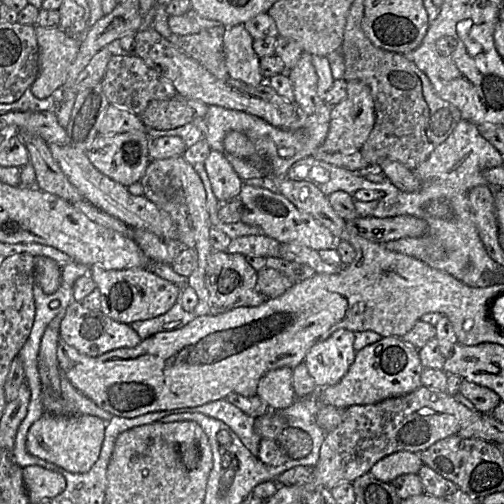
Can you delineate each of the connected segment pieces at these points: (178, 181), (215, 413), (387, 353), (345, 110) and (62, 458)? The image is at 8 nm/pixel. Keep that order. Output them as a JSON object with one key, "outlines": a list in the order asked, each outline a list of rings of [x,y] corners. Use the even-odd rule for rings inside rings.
{"outlines":[[[[182,155],[162,160],[150,160],[139,182],[143,186],[143,196],[166,212],[174,222],[177,239],[182,247],[194,251],[196,266],[187,278],[186,286],[193,288],[198,296],[198,303],[193,311],[196,317],[208,315],[209,292],[205,285],[205,276],[209,257],[214,251],[209,240],[212,224],[207,210],[206,191],[201,178]]],[[[220,399],[196,407],[176,409],[175,413],[201,413],[224,422],[238,436],[241,442],[257,457],[261,438],[255,432],[255,418],[245,414],[240,408],[225,399]]],[[[400,337],[382,338],[357,351],[346,375],[337,384],[315,392],[313,397],[323,406],[346,409],[353,405],[377,404],[388,398],[409,394],[422,386],[421,373],[424,367],[418,350]]],[[[360,80],[349,81],[345,99],[332,108],[330,128],[321,145],[322,150],[328,153],[344,154],[360,150],[374,127],[375,118],[374,102],[369,86]]],[[[45,413],[28,430],[26,447],[30,454],[72,473],[86,473],[97,461],[105,436],[106,421],[87,414]]]]}

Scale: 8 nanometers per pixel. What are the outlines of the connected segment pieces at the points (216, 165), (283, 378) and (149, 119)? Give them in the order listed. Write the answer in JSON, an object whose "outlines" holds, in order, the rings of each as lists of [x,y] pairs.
{"outlines":[[[[211,150],[204,163],[212,191],[221,203],[238,197],[244,181],[237,175],[227,157]]],[[[283,367],[267,372],[258,383],[257,396],[268,404],[270,410],[283,410],[291,406],[297,399],[292,386],[292,369]]],[[[181,99],[158,100],[152,102],[140,115],[147,127],[156,130],[170,130],[193,121],[194,110]]]]}

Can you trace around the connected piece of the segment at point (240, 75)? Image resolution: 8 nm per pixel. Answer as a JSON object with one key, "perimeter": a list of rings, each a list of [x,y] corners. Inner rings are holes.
{"perimeter":[[[242,25],[226,27],[223,39],[225,65],[230,77],[243,81],[249,85],[257,86],[264,82],[260,71],[260,57],[253,49],[254,38]]]}

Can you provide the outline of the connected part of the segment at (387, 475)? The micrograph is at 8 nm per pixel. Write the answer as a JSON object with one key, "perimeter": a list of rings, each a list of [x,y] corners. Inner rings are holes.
{"perimeter":[[[400,451],[379,460],[370,470],[370,474],[385,483],[391,483],[404,474],[418,474],[423,461],[417,453]]]}

